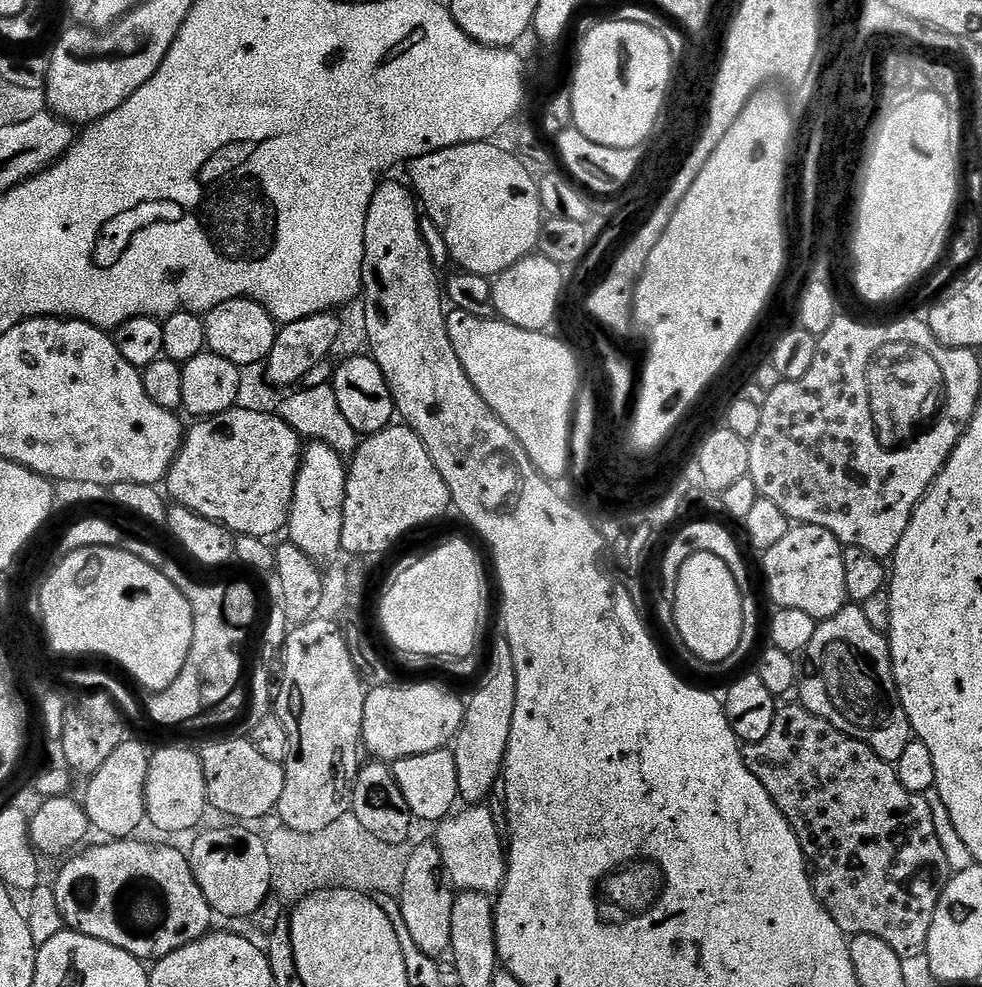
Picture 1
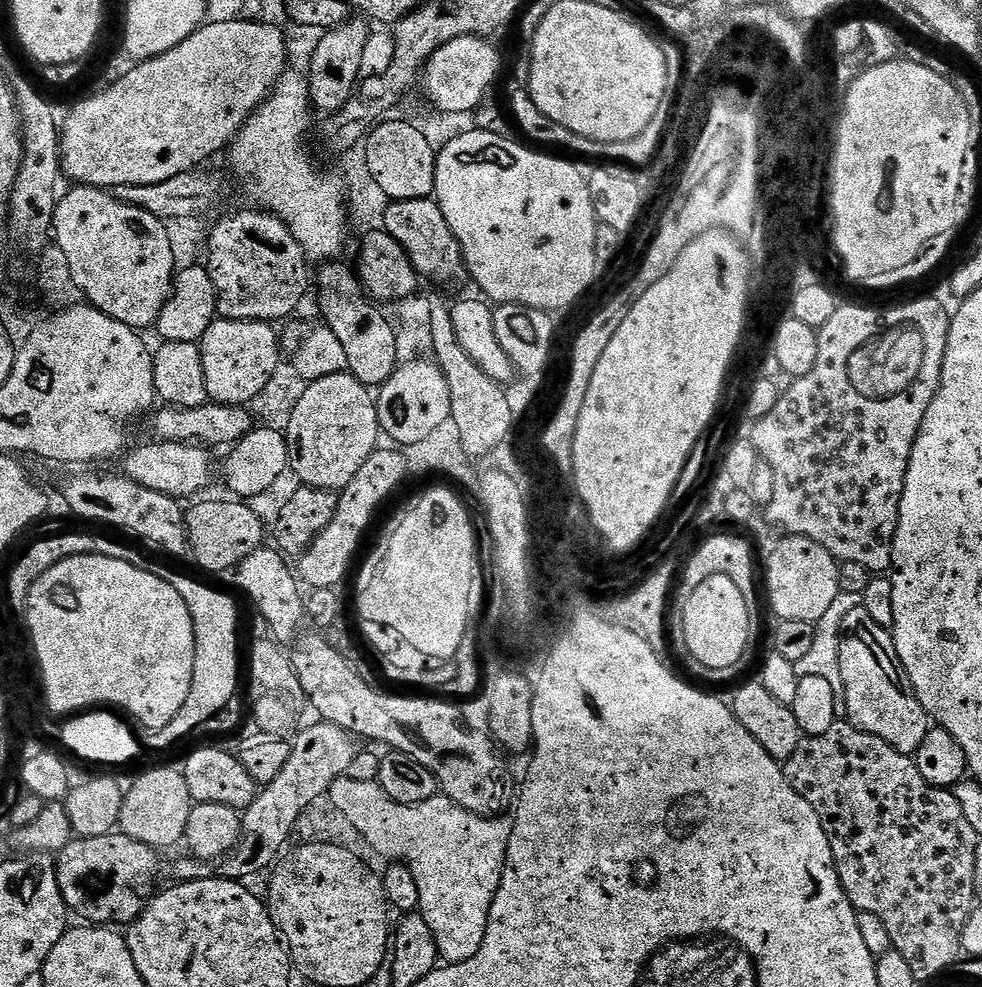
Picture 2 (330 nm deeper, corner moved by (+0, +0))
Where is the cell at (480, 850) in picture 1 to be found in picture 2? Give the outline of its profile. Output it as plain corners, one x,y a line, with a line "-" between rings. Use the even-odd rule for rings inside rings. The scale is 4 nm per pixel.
346,774
329,786
327,799
332,800
339,815
348,813
361,841
364,839
378,855
389,856
389,861
403,862
414,874
420,899
418,912
434,934
439,959
449,965
474,958
482,950
490,906
504,877
512,820
462,810
443,794
421,804
399,804
382,791
379,783
358,782

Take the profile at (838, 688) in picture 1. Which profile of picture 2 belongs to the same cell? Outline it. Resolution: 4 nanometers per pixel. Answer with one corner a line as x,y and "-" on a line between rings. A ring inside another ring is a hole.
863,606
850,610
850,614
846,614
846,622
842,622
839,687
842,689
843,711
844,708
848,711
847,719
854,727
860,728
866,734
882,738
882,742
894,746
894,750
907,756
912,756
918,750
918,746
922,746
922,738
926,738
930,727
928,711
924,709
922,702
916,700
916,691
912,688
908,672
898,658
891,631
878,626
878,622
874,622
874,618
866,614

